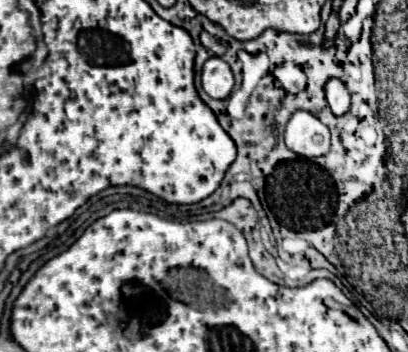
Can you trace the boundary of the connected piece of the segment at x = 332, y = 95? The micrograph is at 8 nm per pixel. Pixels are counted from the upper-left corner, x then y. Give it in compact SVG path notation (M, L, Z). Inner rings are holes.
M337 77L329 79L327 85L325 85L325 97L327 97L327 103L333 111L333 115L345 115L351 107L351 93L349 89L345 87L345 83Z

